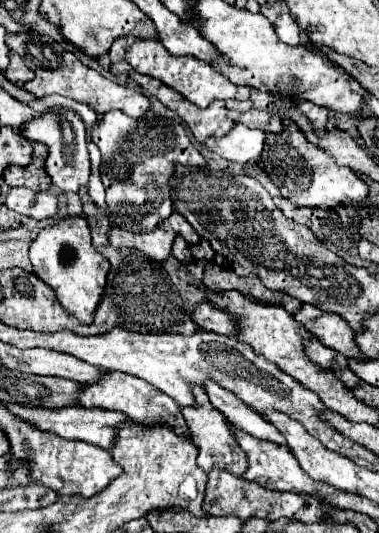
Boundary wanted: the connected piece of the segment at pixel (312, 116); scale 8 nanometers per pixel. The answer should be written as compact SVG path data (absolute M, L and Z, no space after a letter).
M301 102L299 104L299 110L311 120L311 124L315 126L317 134L325 134L325 126L327 126L327 114L329 110L327 108L319 108L315 104L309 104L309 102Z

